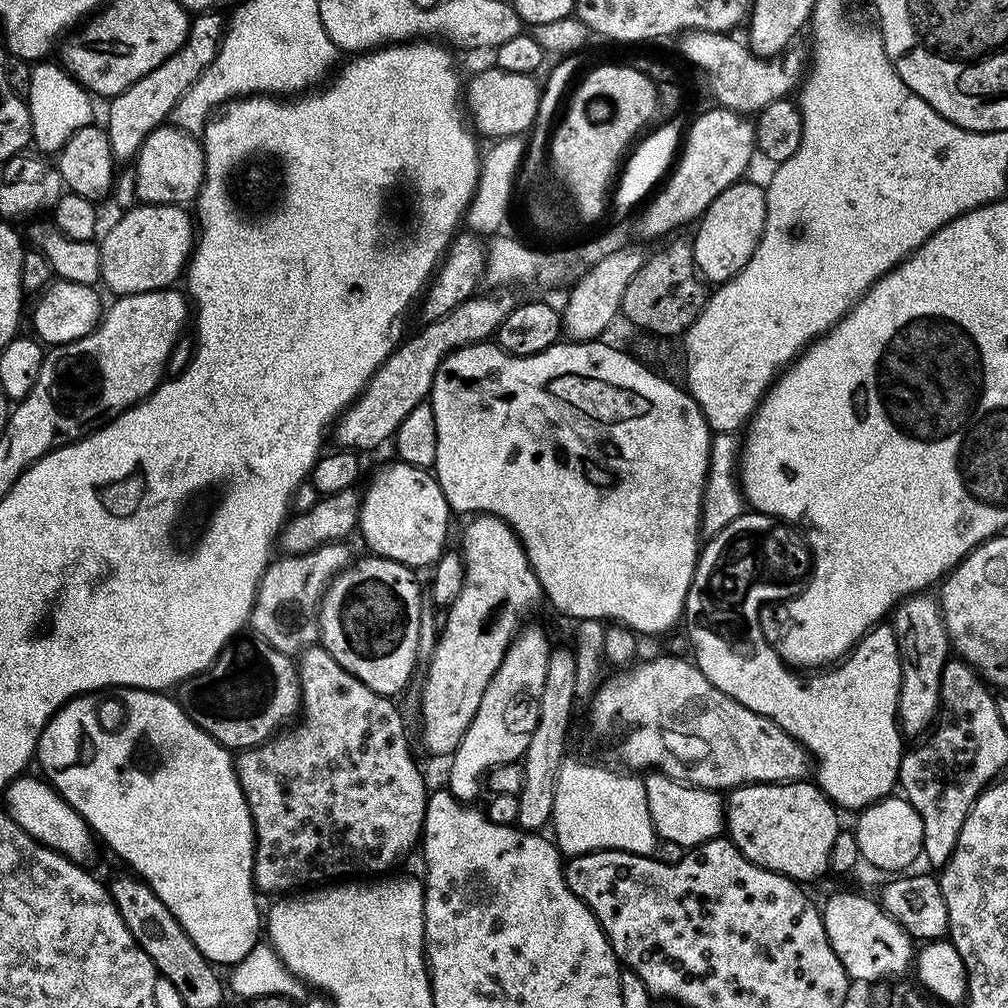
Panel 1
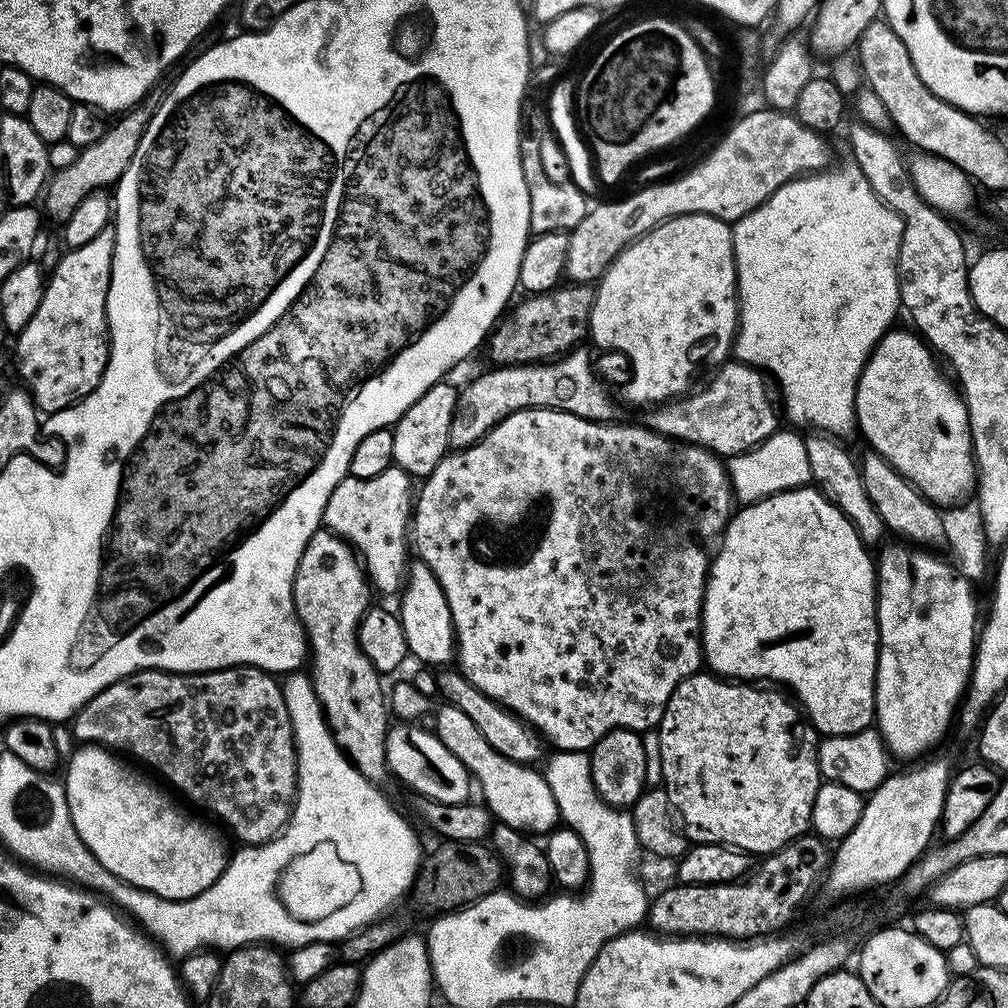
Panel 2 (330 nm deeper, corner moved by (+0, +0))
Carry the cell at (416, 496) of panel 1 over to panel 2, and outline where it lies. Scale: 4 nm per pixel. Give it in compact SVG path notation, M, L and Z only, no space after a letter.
M422 562L414 564L407 569L404 587L398 596L398 601L400 600L398 615L402 622L402 630L406 634L408 651L413 657L417 656L421 660L421 665L444 666L454 656L450 606L446 602L446 594L435 574Z

